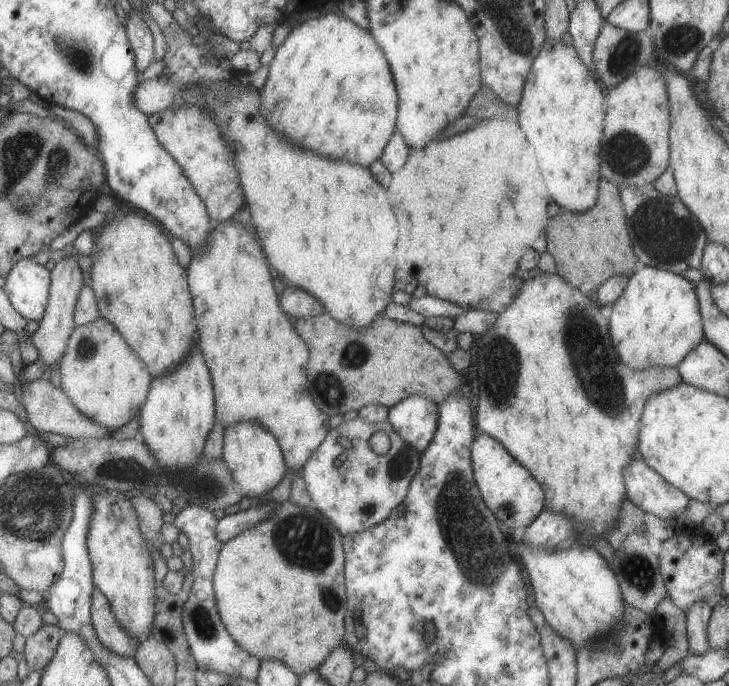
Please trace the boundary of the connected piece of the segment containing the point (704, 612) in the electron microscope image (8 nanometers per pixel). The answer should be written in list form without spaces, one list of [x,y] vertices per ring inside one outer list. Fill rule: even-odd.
[[[705,601],[693,603],[687,614],[689,650],[694,655],[702,655],[708,650],[707,627],[713,608]]]

